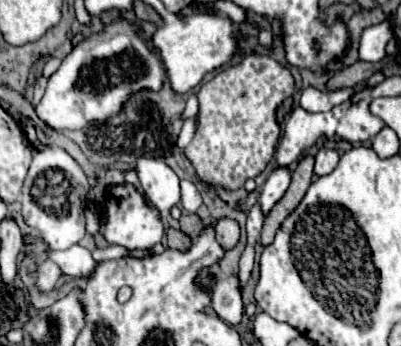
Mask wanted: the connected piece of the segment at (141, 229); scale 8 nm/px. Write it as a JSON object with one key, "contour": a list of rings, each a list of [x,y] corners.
{"contour":[[[122,184],[112,186],[106,190],[106,202],[104,202],[106,218],[104,218],[104,238],[110,244],[124,246],[126,250],[150,250],[154,244],[158,244],[164,236],[164,226],[160,220],[160,214],[152,208],[148,208],[142,200],[142,196],[136,192],[134,186]]]}

